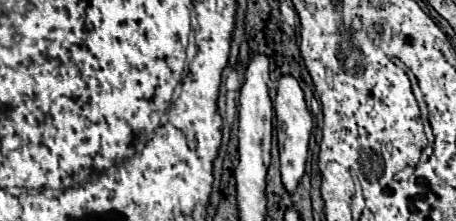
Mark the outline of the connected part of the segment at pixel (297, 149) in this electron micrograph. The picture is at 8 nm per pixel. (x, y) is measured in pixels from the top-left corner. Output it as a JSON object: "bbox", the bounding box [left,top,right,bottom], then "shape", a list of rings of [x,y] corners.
{"bbox":[274,75,312,191],"shape":[[[282,75],[278,79],[278,95],[274,99],[274,111],[278,119],[278,143],[280,143],[280,171],[282,181],[288,191],[298,187],[298,179],[304,175],[306,155],[308,155],[308,139],[312,129],[312,115],[304,101],[304,91],[292,75]]]}

